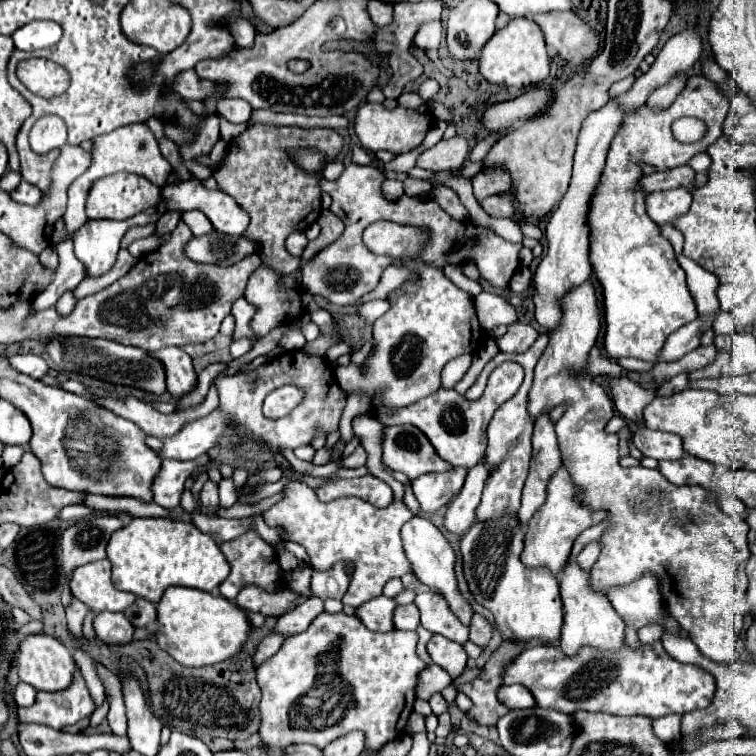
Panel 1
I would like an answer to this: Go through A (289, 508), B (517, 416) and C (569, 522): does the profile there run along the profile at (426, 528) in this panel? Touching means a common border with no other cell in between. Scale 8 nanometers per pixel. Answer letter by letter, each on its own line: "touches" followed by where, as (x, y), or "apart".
A: touches (404, 548)
B: apart
C: apart

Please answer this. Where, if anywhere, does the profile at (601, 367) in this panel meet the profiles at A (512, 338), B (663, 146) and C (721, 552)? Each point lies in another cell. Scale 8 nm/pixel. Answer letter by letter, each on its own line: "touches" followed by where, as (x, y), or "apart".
A: apart
B: touches (606, 356)
C: touches (587, 365)

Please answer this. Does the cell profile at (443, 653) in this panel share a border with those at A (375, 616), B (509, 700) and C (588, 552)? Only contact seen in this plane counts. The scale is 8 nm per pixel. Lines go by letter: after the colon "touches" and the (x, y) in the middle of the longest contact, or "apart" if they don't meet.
A: apart
B: apart
C: apart

